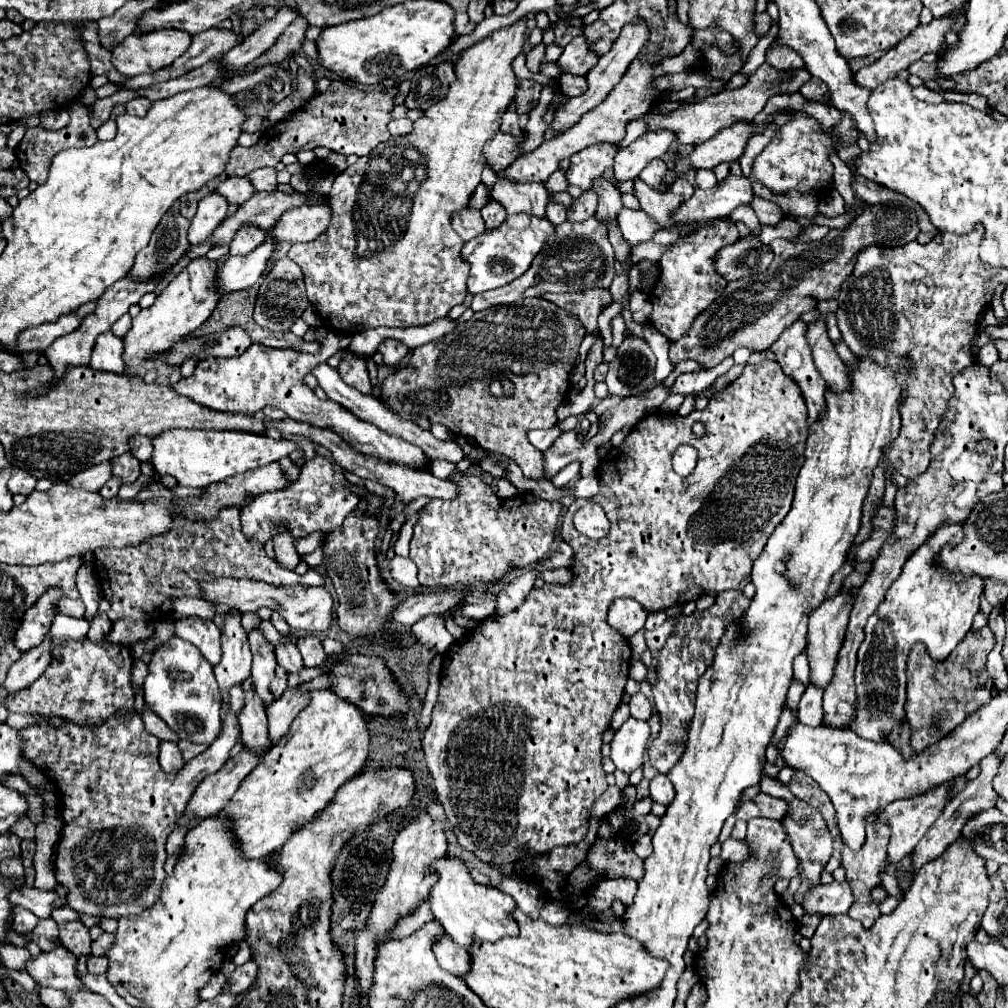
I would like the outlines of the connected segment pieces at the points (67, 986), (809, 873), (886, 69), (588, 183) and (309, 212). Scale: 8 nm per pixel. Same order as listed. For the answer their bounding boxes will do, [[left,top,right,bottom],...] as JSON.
[[26,945,88,995],[760,775,834,887],[856,3,968,89],[566,143,618,189],[268,203,332,243]]

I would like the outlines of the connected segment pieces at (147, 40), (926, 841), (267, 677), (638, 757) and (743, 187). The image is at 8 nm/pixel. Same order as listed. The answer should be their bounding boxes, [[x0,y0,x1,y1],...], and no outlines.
[[112,29,192,75],[894,753,1000,883],[248,629,276,707],[610,717,650,773],[674,175,754,221]]

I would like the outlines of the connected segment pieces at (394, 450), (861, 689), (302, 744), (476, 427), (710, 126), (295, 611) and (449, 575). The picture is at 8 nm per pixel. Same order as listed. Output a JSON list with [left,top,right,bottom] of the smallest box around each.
[[174,333,430,471],[850,525,984,743],[226,689,370,857],[380,297,586,479],[646,63,810,145],[204,579,334,631],[410,471,564,587]]

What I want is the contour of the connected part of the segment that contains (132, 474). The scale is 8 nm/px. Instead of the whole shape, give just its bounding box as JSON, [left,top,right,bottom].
[112,453,140,483]

